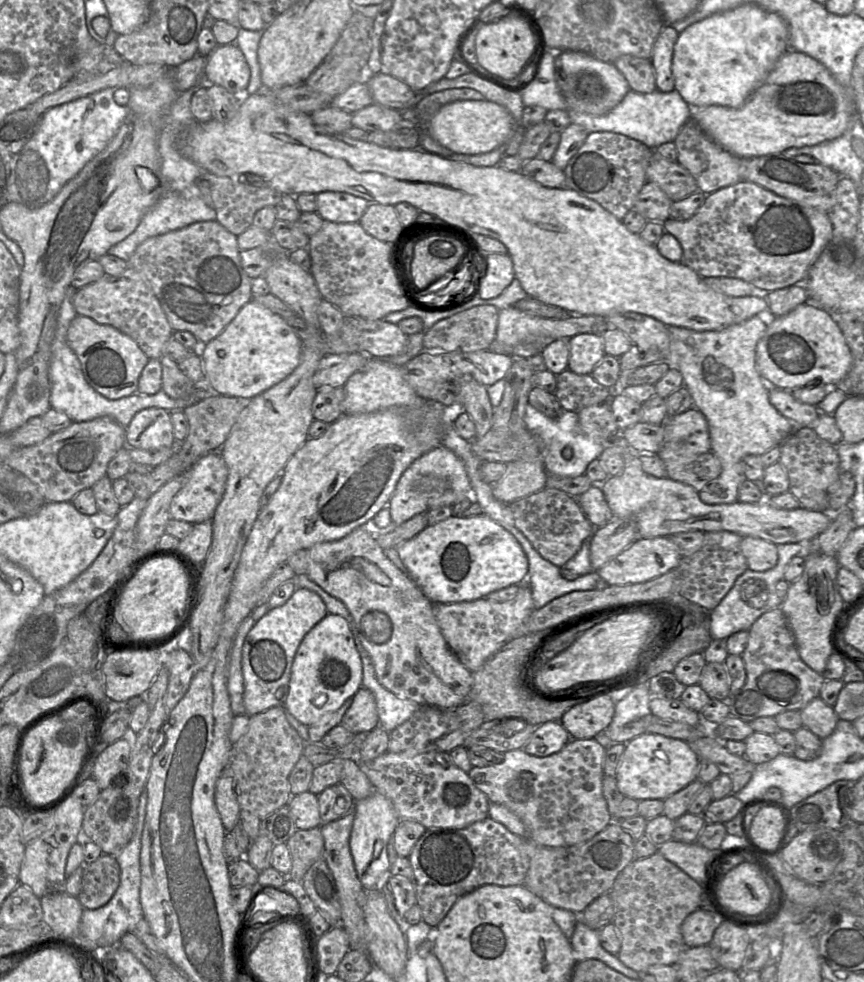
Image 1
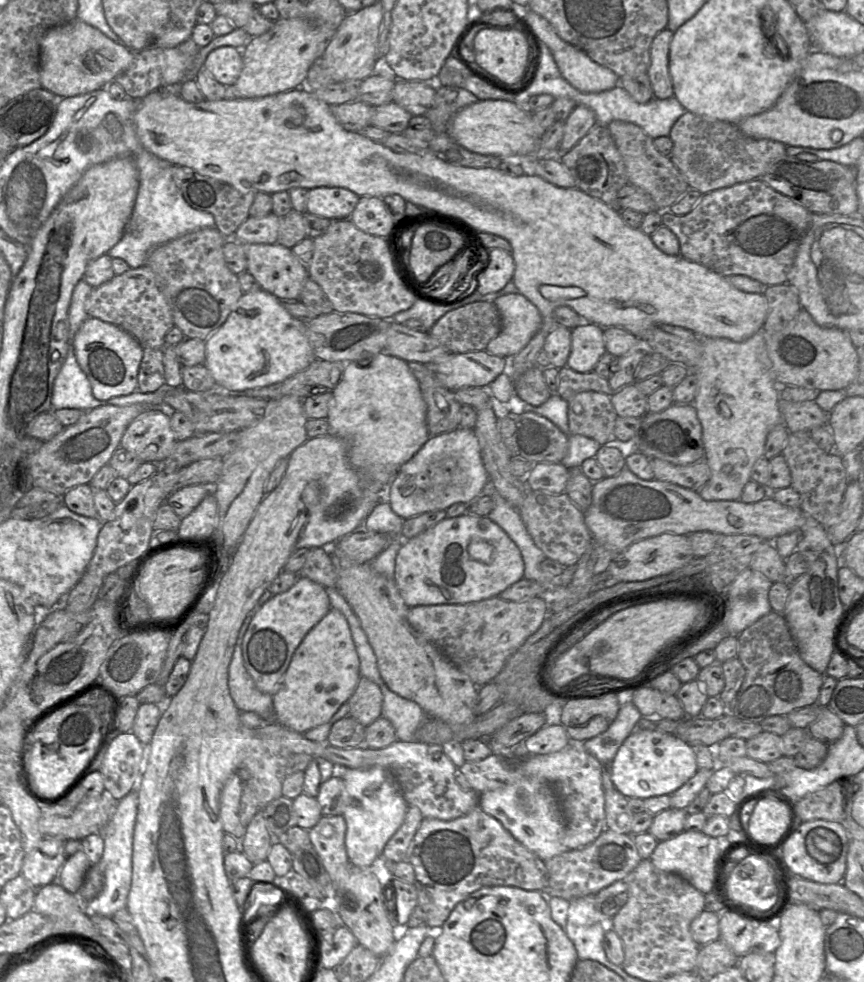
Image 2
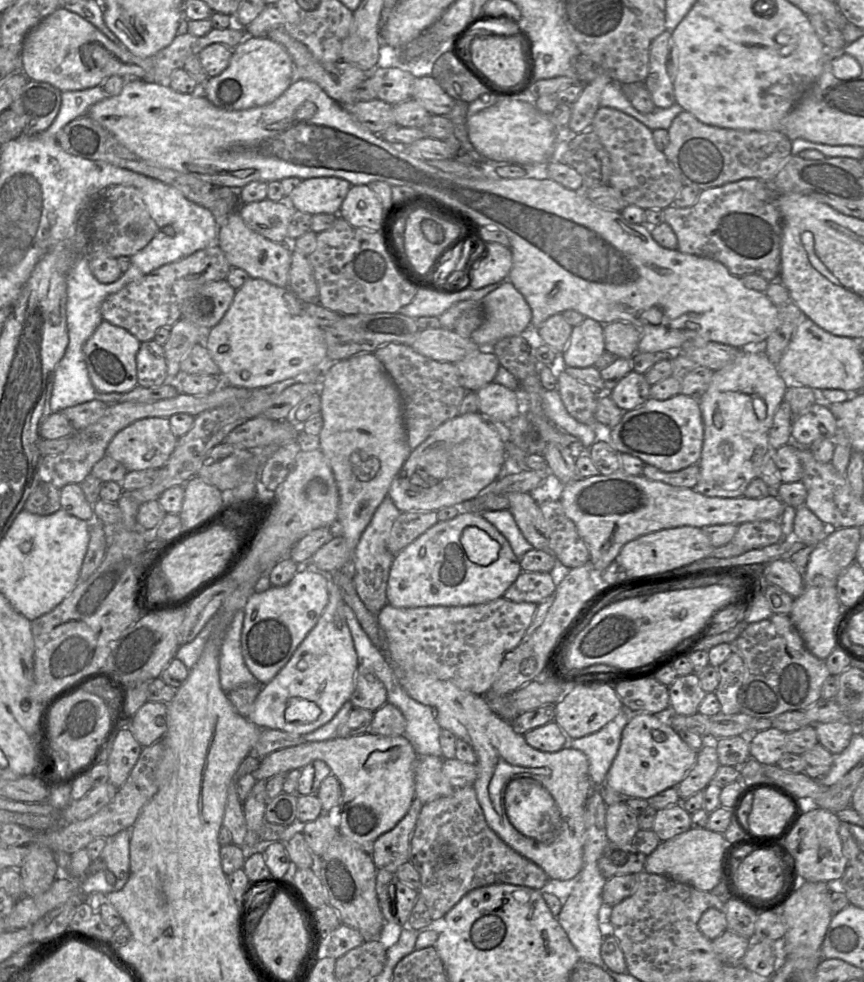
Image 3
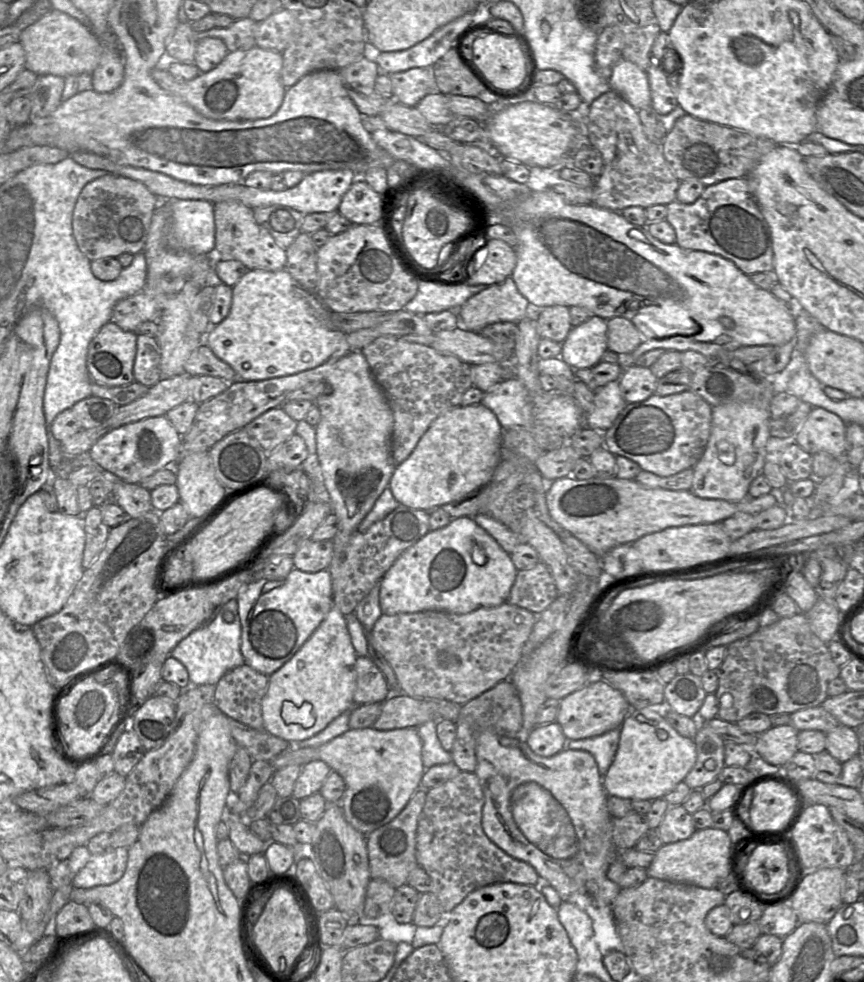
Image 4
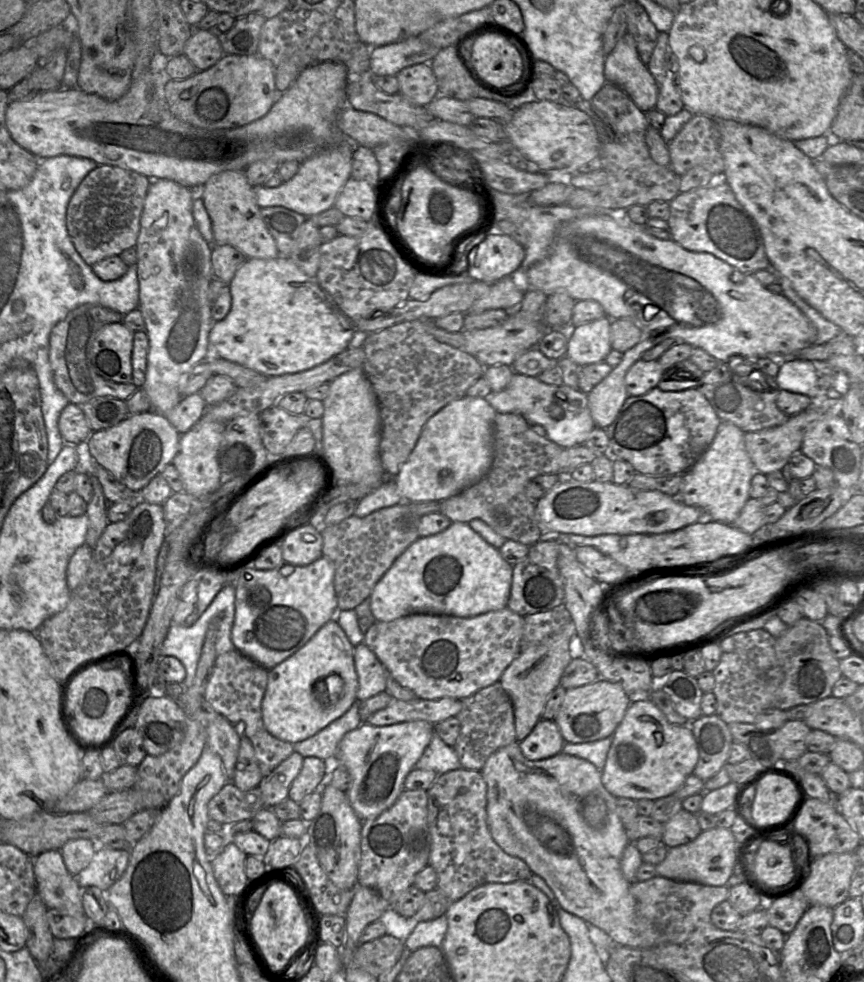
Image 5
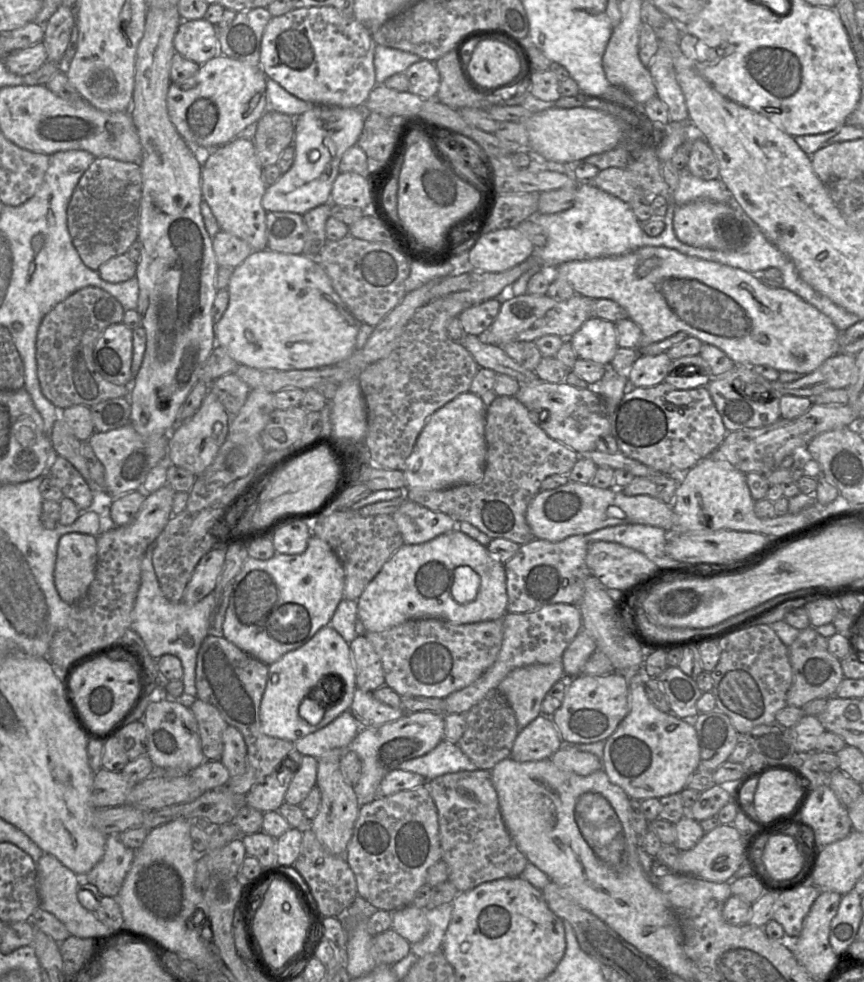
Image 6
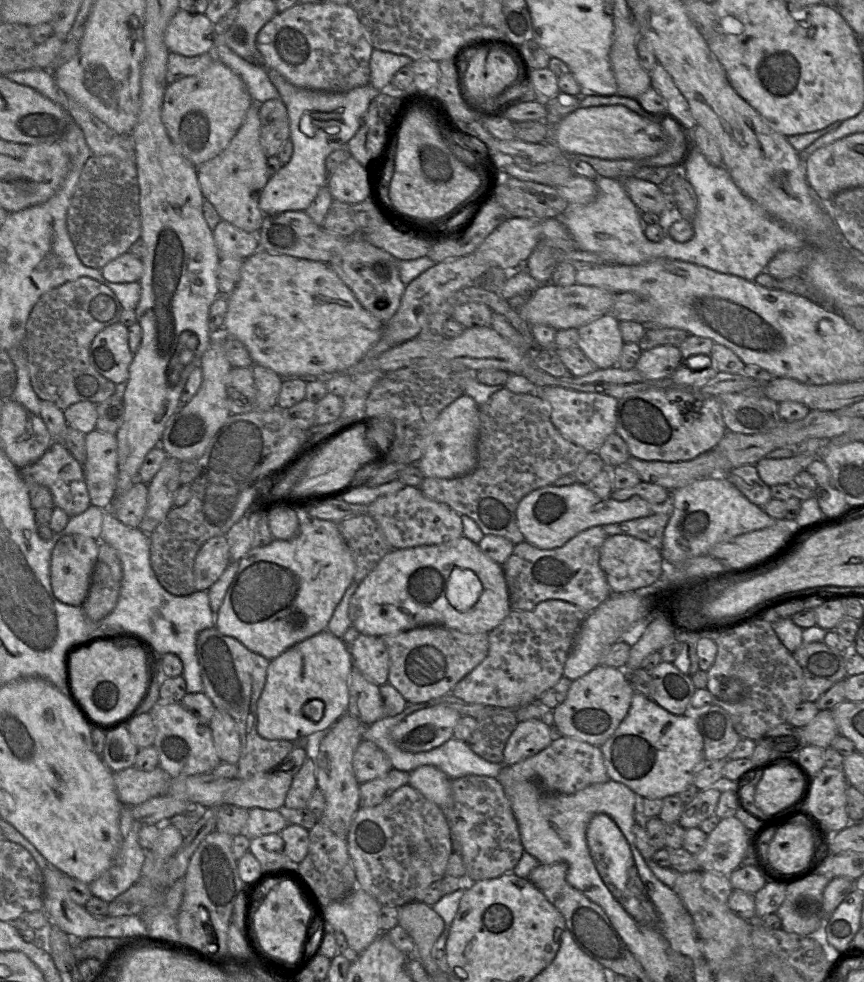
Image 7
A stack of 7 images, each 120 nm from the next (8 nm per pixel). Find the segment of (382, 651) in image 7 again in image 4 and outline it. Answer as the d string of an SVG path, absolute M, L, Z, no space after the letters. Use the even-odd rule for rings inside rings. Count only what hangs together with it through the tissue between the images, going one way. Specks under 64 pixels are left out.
M357 655L354 704L383 703L390 695L391 687L372 658Z

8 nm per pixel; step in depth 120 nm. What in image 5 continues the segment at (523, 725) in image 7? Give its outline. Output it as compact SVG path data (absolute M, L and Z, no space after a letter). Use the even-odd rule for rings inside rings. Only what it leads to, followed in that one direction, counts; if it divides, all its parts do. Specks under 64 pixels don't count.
M542 718L519 745L526 759L539 761L560 754L565 743L556 722Z

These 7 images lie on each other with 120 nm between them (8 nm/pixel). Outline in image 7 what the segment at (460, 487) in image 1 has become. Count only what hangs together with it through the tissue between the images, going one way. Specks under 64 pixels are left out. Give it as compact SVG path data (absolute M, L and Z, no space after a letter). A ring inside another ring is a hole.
M463 394L437 417L427 436L427 446L417 467L424 477L451 479L472 472L477 465L479 406Z

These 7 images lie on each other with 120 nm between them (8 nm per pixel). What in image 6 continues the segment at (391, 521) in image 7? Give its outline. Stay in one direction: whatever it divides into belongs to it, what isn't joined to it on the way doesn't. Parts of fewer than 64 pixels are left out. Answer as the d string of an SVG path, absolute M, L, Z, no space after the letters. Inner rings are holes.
M405 500L392 515L404 544L420 544L457 528L450 516L434 512L411 500Z

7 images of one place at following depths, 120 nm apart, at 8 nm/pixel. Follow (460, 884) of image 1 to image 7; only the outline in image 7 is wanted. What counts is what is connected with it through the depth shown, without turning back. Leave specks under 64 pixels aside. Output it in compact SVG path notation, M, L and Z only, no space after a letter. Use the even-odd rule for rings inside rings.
M468 775L451 780L451 806L449 825L454 852L458 852L466 867L466 880L476 883L512 873L524 853L519 826L510 801L497 778Z

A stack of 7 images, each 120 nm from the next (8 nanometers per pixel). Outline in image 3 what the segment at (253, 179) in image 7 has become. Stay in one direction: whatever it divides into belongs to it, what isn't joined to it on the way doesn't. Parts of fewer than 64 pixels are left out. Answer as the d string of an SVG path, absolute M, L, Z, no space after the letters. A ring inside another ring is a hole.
M232 213L218 230L217 245L231 267L245 270L251 278L263 279L277 287L288 287L291 265L291 243L275 243L246 226L240 213Z

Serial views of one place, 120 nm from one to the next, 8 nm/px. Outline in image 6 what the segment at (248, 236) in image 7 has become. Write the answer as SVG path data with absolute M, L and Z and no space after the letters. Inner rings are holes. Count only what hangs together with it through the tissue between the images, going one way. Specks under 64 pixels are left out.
M223 230L217 232L212 243L216 262L220 267L235 268L253 252L246 241Z

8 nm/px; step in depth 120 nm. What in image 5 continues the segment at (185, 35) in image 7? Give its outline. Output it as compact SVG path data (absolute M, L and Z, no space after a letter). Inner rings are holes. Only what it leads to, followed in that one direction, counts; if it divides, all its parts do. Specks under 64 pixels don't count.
M194 28L185 44L184 54L198 71L204 71L214 66L225 52L218 37L211 30Z

